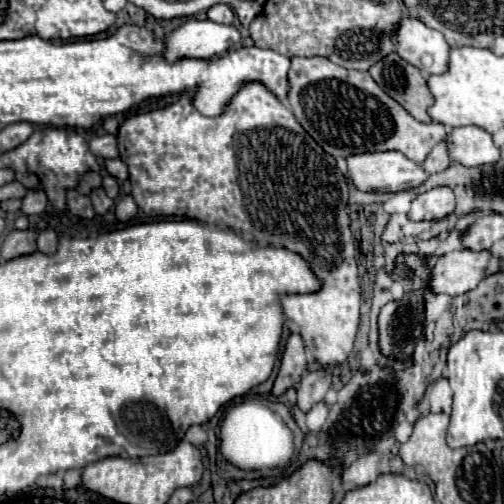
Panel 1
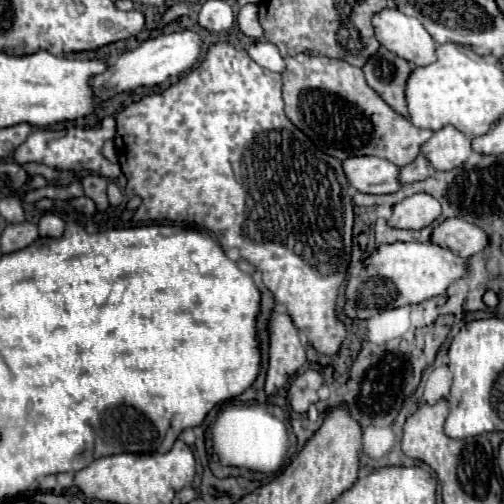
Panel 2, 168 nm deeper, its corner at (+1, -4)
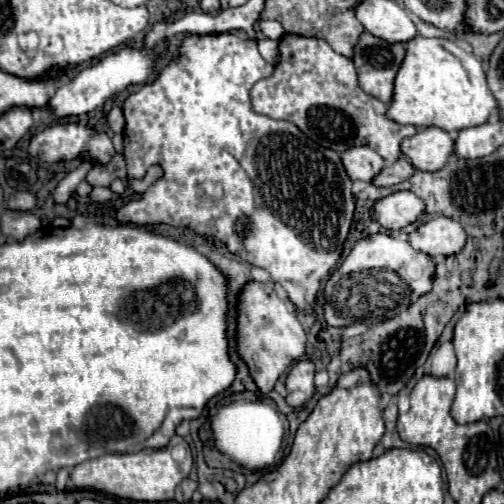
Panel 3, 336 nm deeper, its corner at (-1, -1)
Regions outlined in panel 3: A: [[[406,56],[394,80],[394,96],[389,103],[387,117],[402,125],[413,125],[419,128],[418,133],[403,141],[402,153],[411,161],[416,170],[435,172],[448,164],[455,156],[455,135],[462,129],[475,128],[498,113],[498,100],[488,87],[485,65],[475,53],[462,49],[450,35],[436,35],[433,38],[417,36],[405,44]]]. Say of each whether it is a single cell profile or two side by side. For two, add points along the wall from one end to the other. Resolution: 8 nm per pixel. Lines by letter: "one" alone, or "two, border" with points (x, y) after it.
A: two, border (419, 128), (435, 125), (453, 134)

